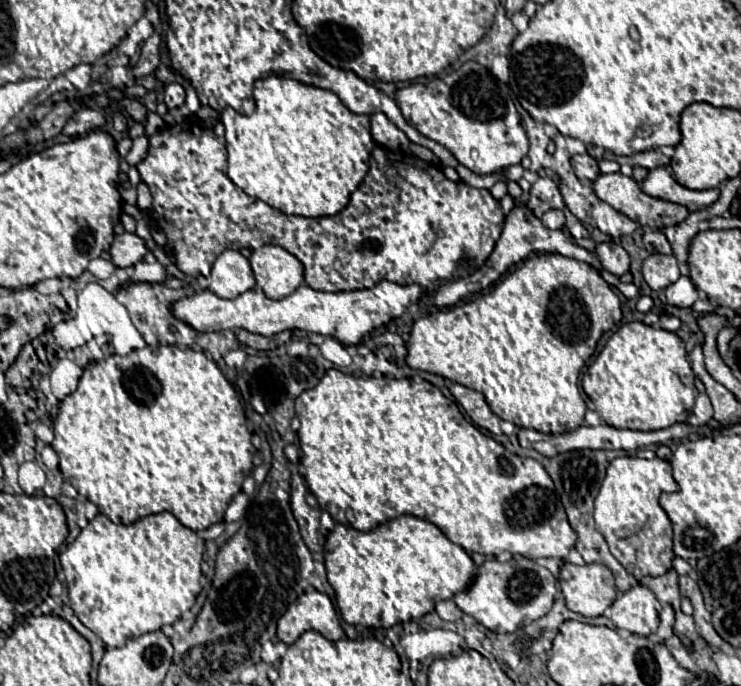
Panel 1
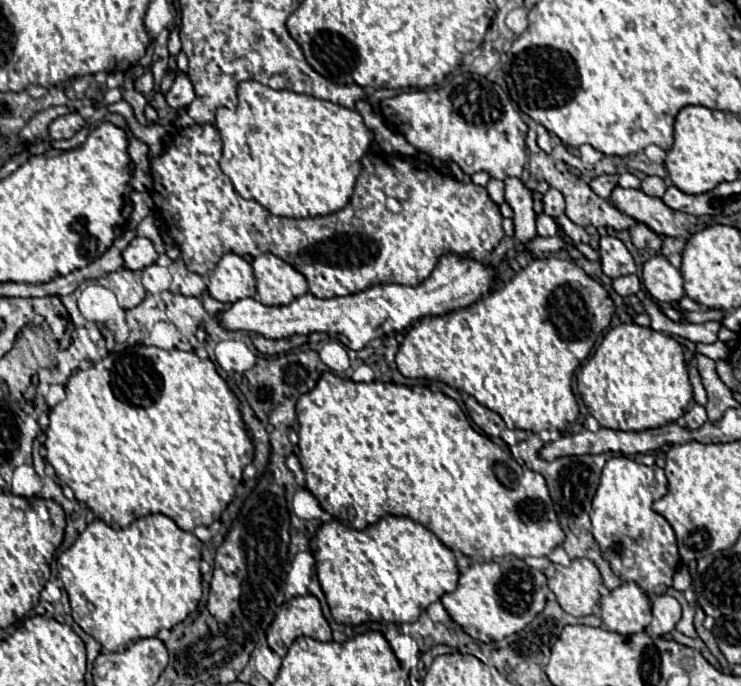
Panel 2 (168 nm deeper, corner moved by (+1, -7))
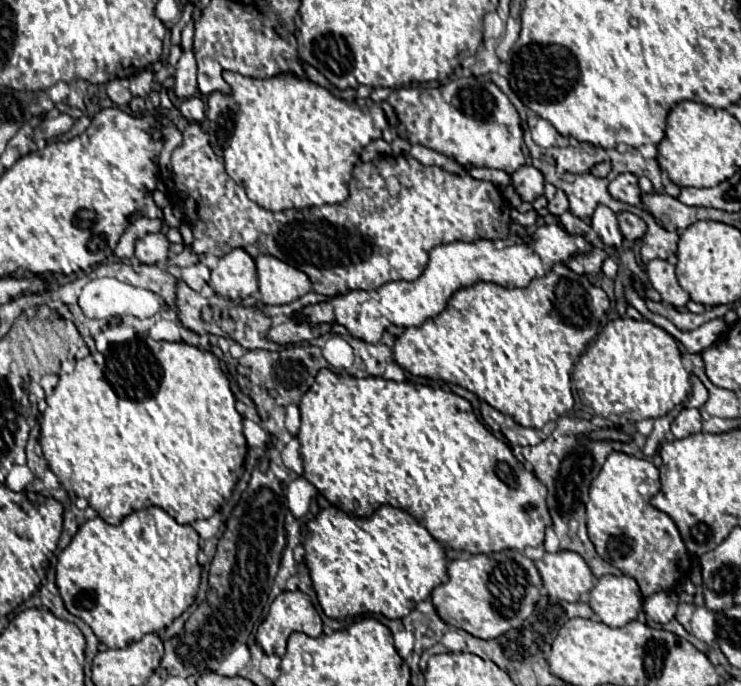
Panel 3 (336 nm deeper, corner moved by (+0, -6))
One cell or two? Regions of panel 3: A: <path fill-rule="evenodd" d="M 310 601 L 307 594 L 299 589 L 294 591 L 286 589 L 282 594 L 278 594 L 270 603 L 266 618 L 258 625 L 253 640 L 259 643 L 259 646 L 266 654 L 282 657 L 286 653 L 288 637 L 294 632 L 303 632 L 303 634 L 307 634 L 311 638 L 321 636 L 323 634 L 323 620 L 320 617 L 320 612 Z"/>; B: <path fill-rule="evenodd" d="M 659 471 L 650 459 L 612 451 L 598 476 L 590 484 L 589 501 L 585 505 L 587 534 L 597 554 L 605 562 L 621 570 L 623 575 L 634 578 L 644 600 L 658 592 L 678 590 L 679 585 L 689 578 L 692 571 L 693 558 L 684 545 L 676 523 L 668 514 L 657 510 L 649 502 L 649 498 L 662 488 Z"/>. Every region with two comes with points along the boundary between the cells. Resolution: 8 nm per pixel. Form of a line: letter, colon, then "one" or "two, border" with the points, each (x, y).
A: one
B: one

